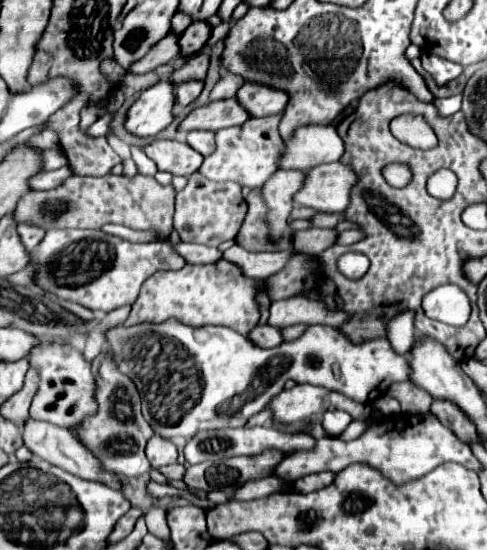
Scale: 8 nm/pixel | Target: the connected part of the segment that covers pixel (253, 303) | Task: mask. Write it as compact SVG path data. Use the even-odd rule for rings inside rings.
M225 258L211 264L185 264L181 270L163 270L147 278L125 322L161 324L169 318L175 318L177 322L193 328L227 326L245 336L261 318L257 304L257 296L261 292L267 292L265 280L245 276L237 264Z

